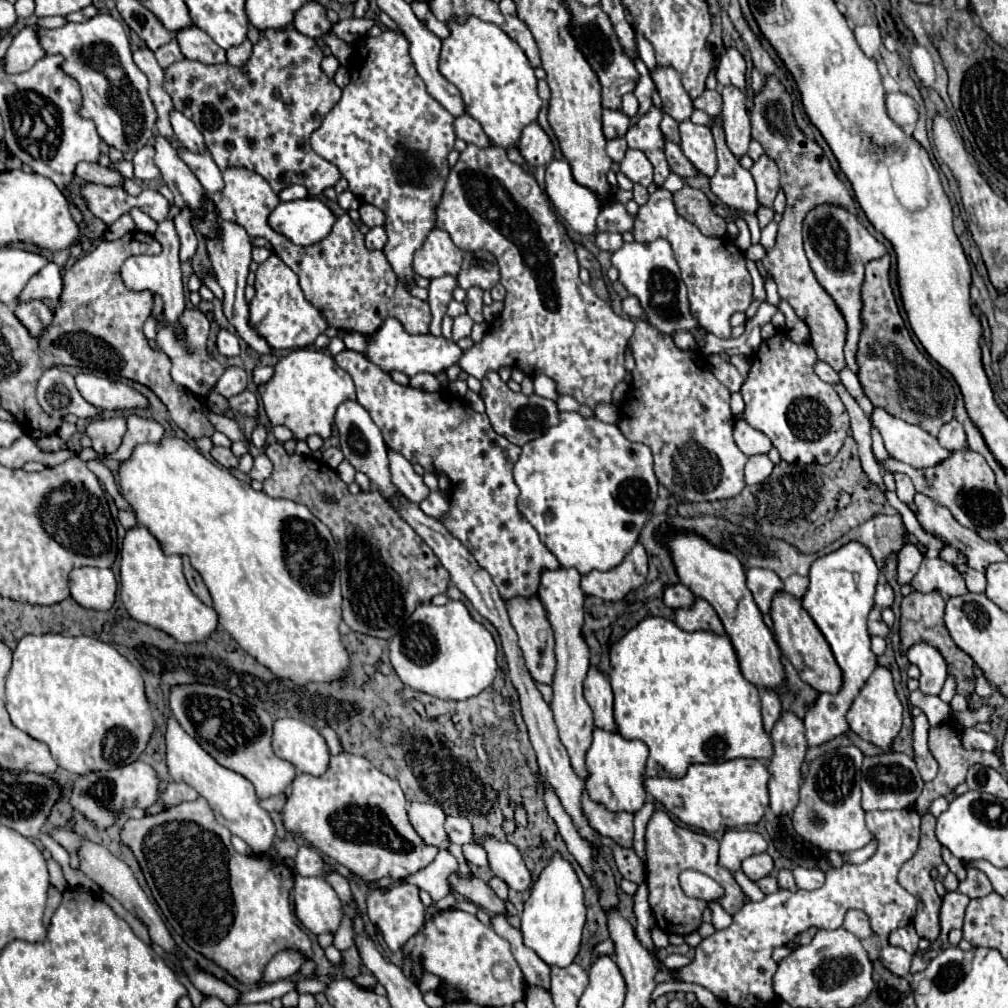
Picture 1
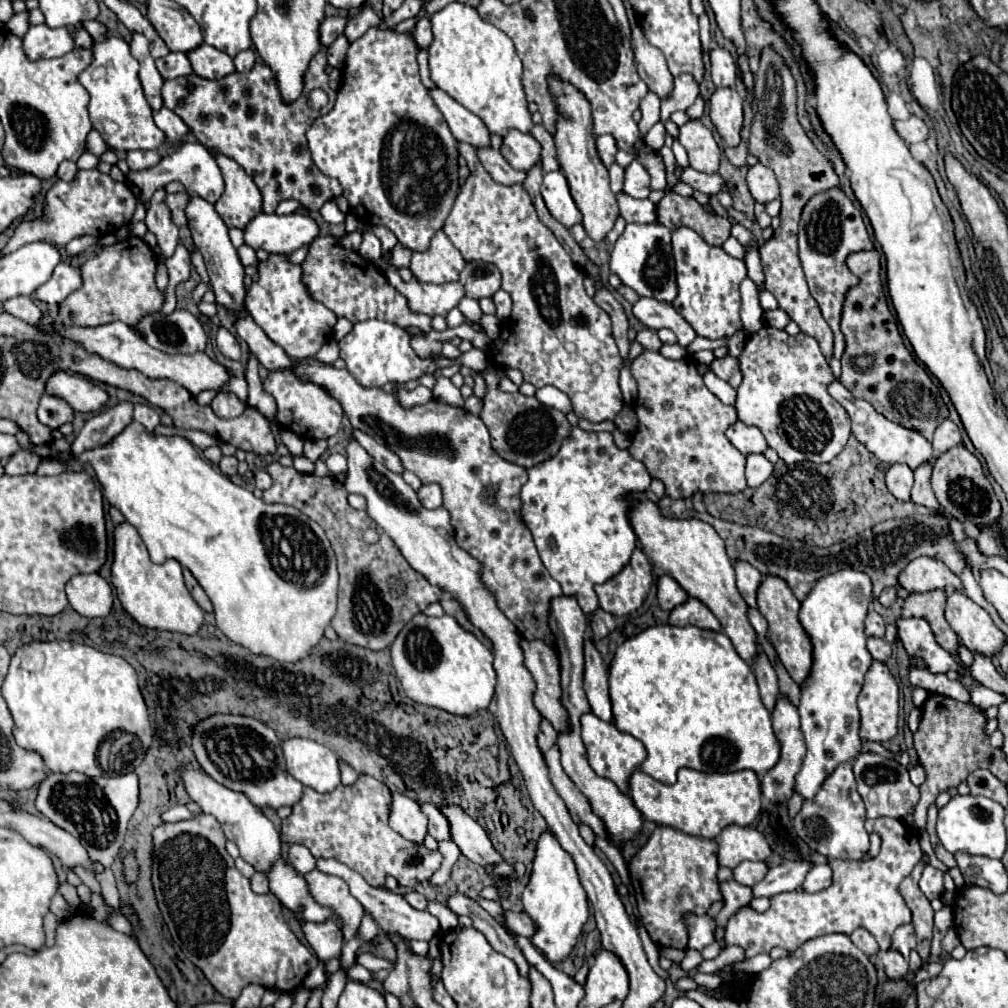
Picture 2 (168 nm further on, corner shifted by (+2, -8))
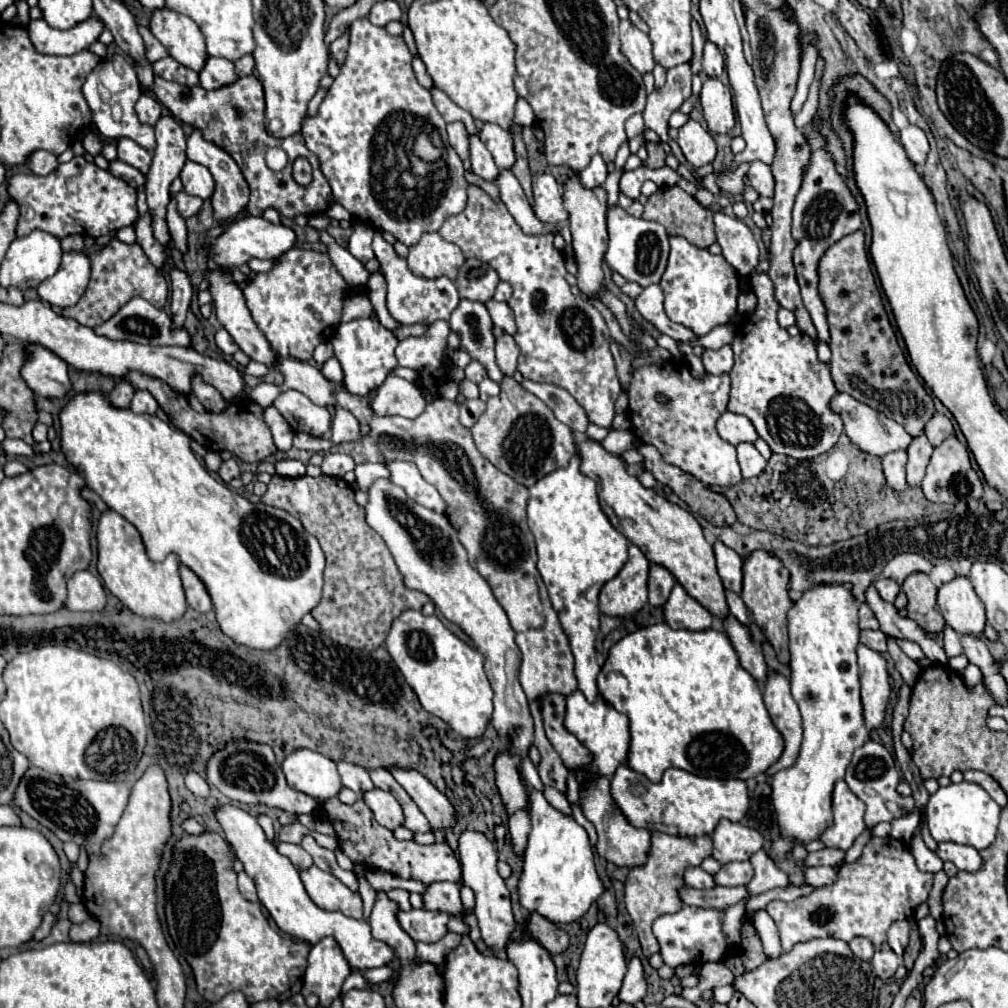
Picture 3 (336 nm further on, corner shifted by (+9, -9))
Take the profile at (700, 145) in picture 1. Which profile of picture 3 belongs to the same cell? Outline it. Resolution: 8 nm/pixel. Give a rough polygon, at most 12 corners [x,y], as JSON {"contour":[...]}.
{"contour":[[694,119],[678,129],[678,145],[694,167],[712,163],[716,143]]}

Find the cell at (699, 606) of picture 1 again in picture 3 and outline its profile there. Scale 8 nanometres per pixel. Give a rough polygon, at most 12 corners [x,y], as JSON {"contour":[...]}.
{"contour":[[680,583],[662,605],[672,629],[704,631],[712,615]]}

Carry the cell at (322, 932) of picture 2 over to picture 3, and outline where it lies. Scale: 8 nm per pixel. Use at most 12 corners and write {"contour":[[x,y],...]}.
{"contour":[[332,937],[308,955],[302,995],[330,1007],[350,965]]}

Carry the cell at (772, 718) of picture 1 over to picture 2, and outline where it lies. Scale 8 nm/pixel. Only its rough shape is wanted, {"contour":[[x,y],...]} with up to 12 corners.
{"contour":[[763,652],[753,660],[761,700],[771,712],[779,698],[775,670]]}

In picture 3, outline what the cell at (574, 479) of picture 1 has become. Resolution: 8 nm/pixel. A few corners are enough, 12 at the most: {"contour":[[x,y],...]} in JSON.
{"contour":[[574,455],[532,485],[538,571],[598,697],[598,593],[628,561]]}

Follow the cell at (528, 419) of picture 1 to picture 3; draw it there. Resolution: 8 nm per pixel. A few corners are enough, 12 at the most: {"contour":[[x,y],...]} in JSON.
{"contour":[[514,377],[470,431],[524,487],[576,455],[572,431]]}

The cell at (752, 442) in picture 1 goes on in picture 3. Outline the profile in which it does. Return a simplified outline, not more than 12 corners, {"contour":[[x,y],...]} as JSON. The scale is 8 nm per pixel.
{"contour":[[724,411],[716,423],[722,439],[754,443],[758,433],[746,415]]}

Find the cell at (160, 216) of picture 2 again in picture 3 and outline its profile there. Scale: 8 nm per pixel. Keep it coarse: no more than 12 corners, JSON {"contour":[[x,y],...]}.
{"contour":[[160,117],[156,151],[146,175],[154,235],[168,243],[170,185],[186,163],[186,135]]}

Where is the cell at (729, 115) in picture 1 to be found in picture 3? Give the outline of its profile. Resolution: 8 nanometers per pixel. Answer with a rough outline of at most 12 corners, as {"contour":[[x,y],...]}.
{"contour":[[706,77],[700,91],[704,119],[712,133],[734,127],[730,89]]}

